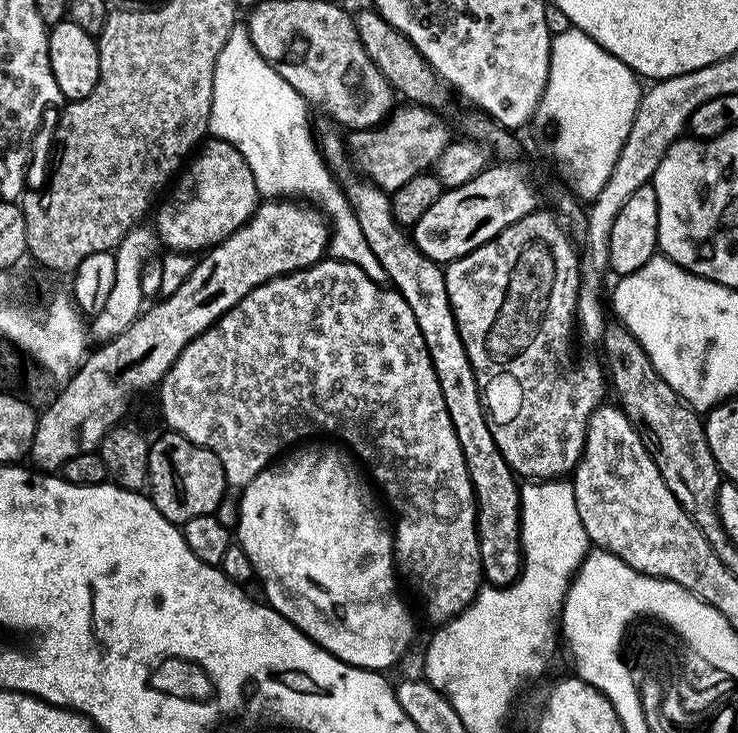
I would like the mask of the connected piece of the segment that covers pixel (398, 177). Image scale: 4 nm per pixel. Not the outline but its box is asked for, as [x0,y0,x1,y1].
[346,103,450,194]

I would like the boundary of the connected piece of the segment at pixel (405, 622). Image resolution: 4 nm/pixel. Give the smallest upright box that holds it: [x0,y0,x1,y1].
[234,440,416,670]

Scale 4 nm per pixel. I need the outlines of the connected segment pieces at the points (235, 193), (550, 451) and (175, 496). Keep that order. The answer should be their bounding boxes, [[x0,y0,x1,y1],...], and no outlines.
[[154,139,258,254],[444,212,606,482],[147,430,229,526]]

